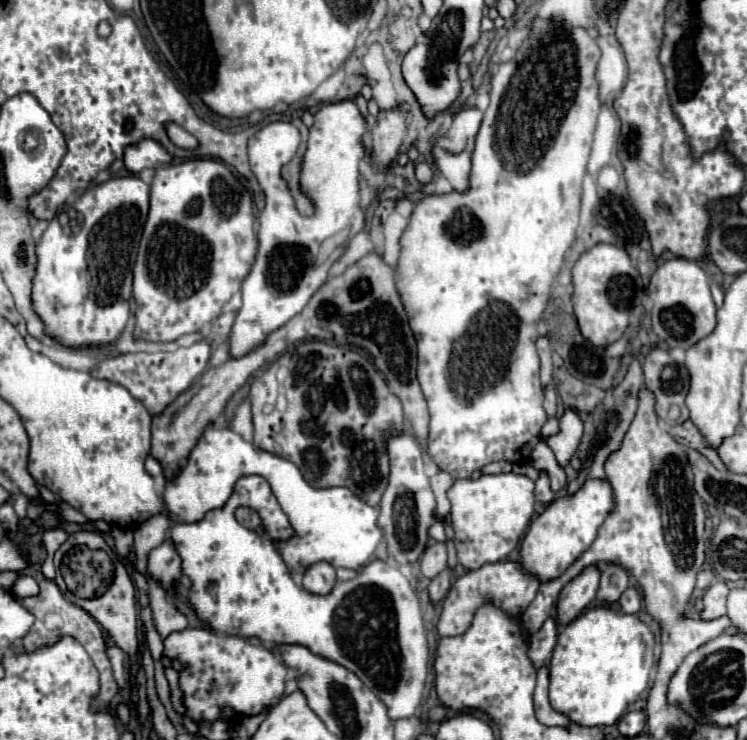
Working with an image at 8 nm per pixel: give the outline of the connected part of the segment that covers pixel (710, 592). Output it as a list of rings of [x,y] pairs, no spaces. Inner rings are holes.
[[[721,579],[715,581],[715,583],[705,591],[705,595],[703,595],[703,605],[705,605],[705,609],[701,611],[701,619],[717,619],[717,617],[721,617],[721,615],[727,611],[727,607],[725,607],[727,595],[729,595],[727,583],[721,581]]]

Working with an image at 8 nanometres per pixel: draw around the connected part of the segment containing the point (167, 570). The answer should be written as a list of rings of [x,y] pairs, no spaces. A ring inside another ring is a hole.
[[[165,539],[149,553],[149,573],[165,587],[181,577],[181,557],[171,539]]]

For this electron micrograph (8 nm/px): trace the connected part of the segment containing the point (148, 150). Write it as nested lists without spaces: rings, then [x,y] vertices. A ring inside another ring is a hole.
[[[143,139],[135,145],[125,147],[123,163],[131,173],[141,173],[147,167],[159,167],[171,163],[171,155],[153,139]]]

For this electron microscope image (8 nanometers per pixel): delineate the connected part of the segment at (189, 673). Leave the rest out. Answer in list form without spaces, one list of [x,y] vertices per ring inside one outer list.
[[[183,629],[173,631],[167,639],[163,639],[163,645],[163,655],[169,659],[177,659],[183,665],[183,669],[179,671],[179,687],[183,691],[181,701],[187,715],[195,723],[213,723],[223,719],[223,707],[231,707],[239,717],[253,717],[271,709],[283,697],[287,665],[273,651],[265,649],[259,643],[251,643],[243,637],[221,637],[211,633],[209,629]]]

